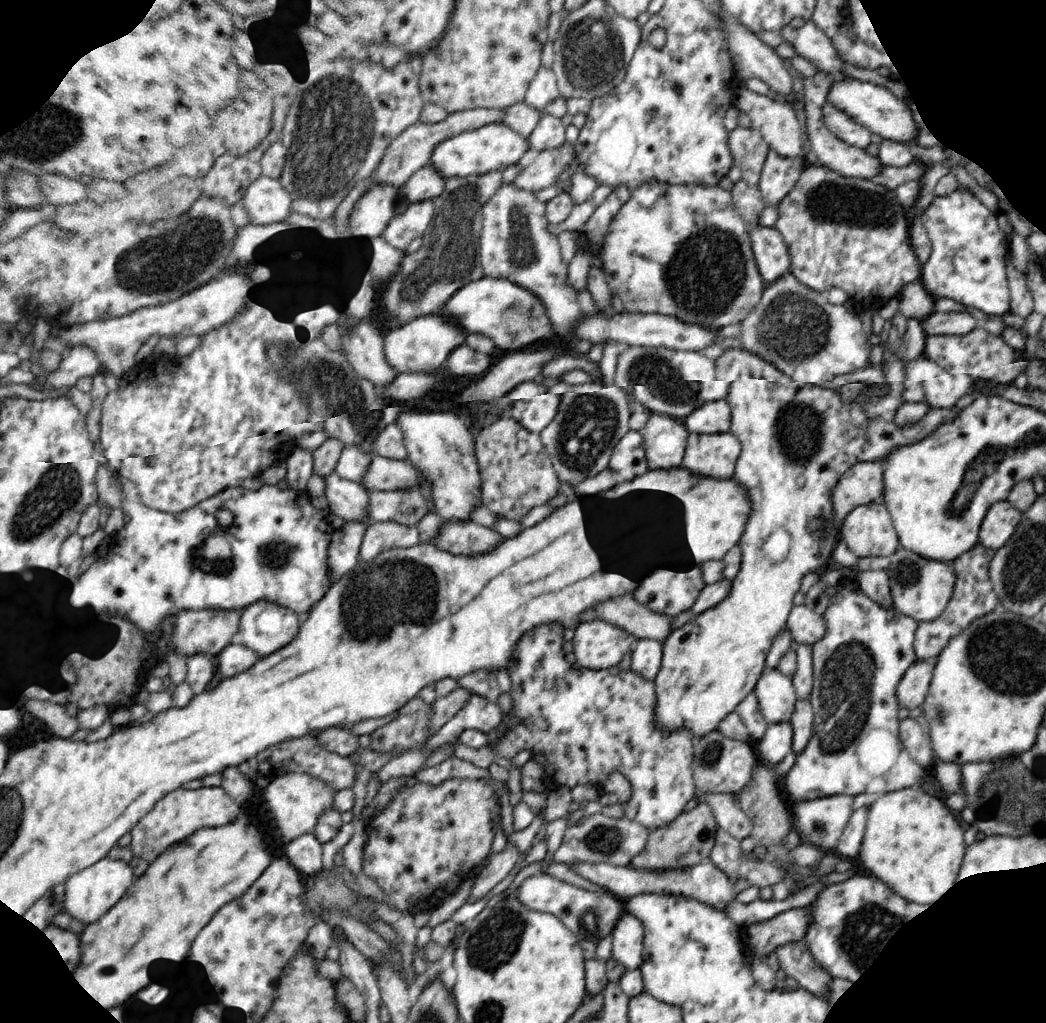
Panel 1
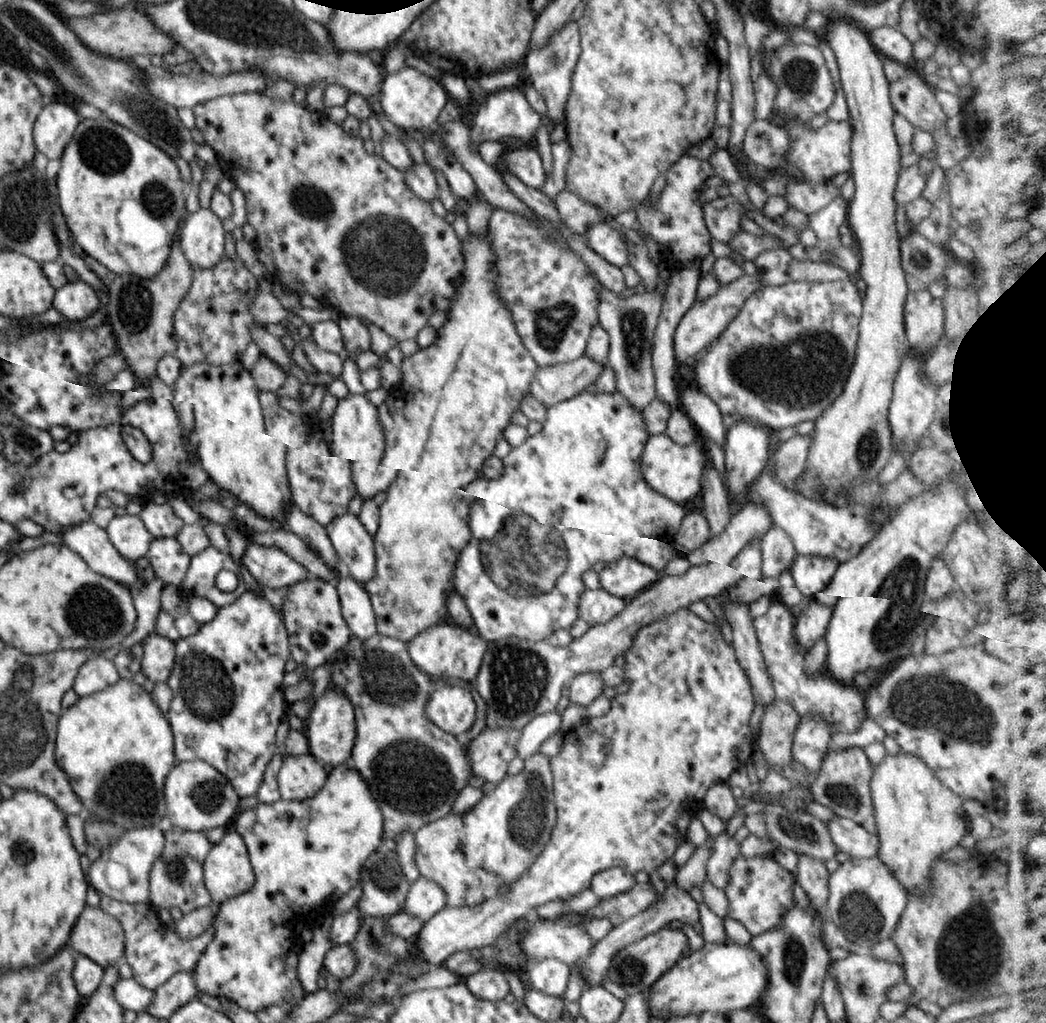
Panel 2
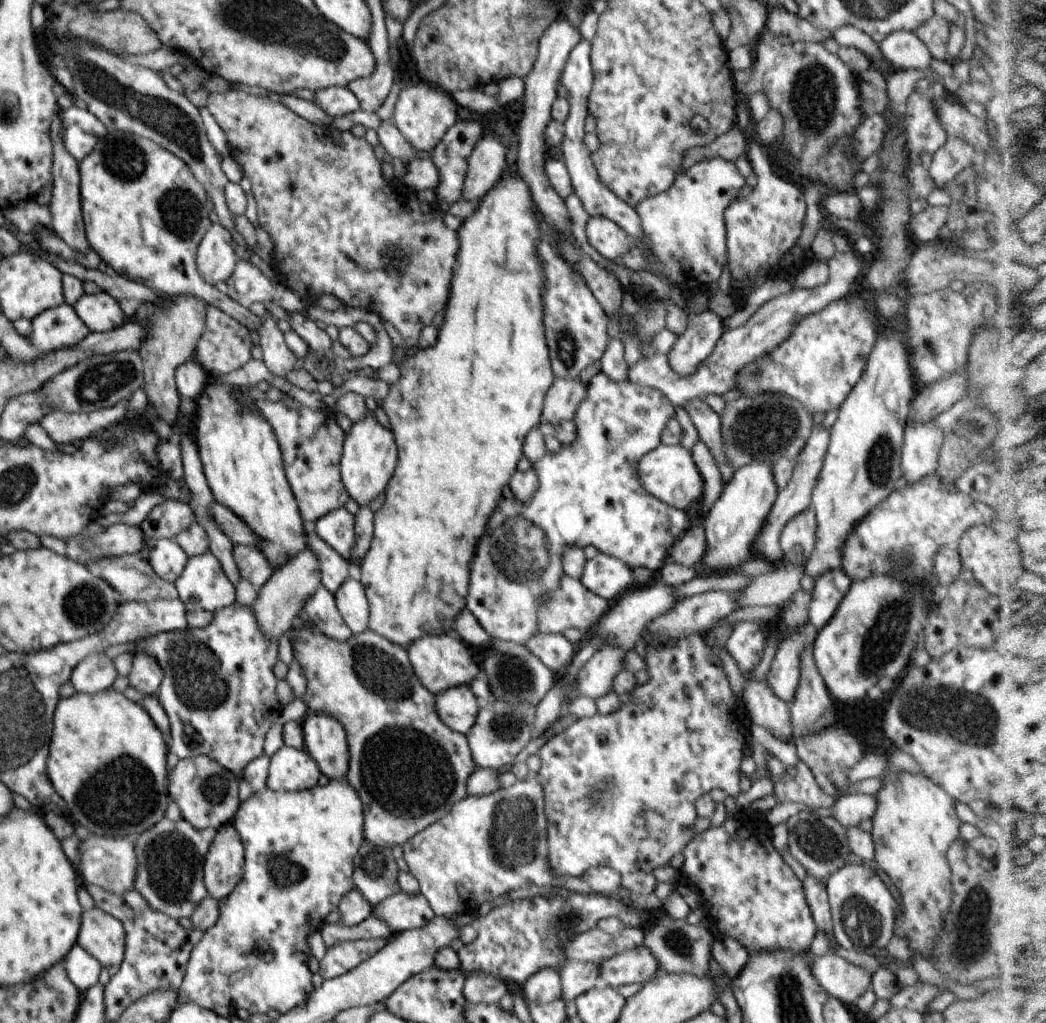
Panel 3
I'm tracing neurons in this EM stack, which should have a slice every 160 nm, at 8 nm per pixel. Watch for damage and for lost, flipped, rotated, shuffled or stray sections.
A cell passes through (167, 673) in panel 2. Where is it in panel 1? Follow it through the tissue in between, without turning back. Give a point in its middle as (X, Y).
(911, 691)

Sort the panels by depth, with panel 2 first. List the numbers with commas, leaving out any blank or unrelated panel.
2, 3, 1

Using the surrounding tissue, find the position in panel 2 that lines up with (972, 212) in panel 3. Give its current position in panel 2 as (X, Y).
(962, 209)

